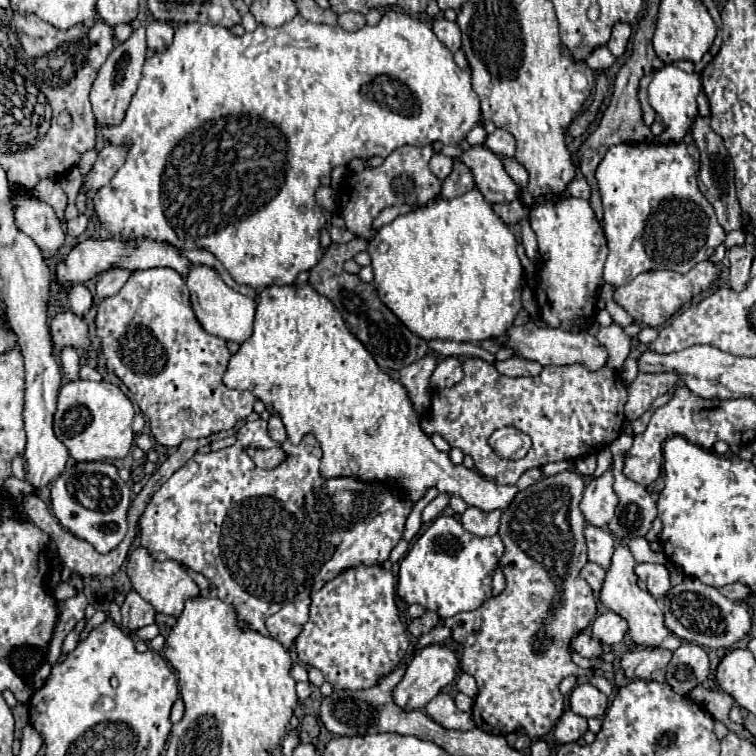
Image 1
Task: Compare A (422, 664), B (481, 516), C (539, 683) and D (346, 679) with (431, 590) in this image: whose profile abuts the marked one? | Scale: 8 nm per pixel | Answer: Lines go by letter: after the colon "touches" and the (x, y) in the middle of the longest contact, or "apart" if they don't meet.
A: apart
B: touches (473, 533)
C: touches (468, 610)
D: touches (395, 585)

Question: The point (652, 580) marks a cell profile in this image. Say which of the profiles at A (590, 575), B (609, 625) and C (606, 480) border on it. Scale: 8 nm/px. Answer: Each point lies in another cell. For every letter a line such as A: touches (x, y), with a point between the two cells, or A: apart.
A: apart
B: apart
C: apart

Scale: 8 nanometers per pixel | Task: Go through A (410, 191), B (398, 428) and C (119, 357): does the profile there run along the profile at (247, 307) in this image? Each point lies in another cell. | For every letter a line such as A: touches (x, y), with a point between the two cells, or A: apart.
A: apart
B: touches (253, 322)
C: touches (197, 318)

